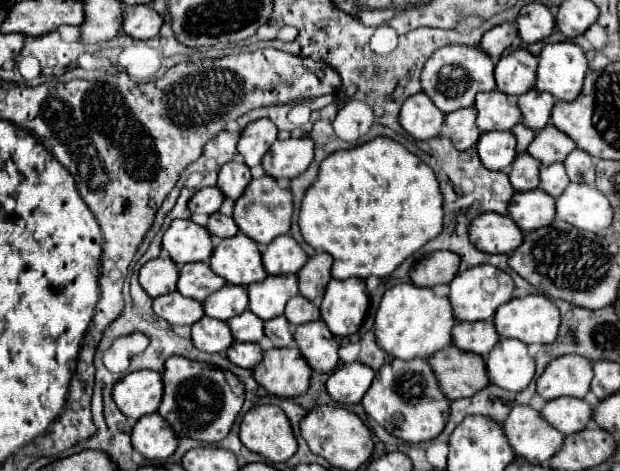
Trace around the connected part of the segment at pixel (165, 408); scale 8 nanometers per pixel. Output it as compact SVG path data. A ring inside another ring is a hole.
M171 356L165 362L163 382L165 394L159 406L159 414L181 438L189 436L215 444L229 434L245 400L245 386L235 374L185 356Z

